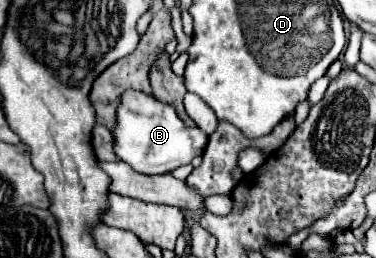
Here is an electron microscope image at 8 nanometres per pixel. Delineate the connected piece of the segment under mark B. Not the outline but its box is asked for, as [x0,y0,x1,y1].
[115,93,207,175]

